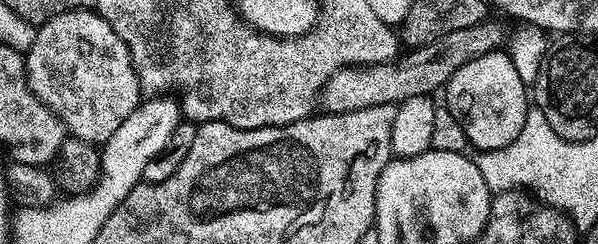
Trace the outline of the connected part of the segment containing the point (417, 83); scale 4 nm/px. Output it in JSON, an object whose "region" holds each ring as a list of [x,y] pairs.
{"region":[[[486,19],[480,21],[478,25],[463,27],[459,31],[451,31],[442,37],[436,37],[431,43],[418,45],[408,50],[409,54],[400,56],[396,61],[388,65],[368,65],[366,67],[349,66],[335,73],[325,84],[323,90],[324,108],[331,113],[346,113],[347,111],[363,111],[363,107],[379,107],[380,105],[398,106],[407,99],[416,97],[428,97],[444,90],[448,85],[451,75],[459,71],[465,63],[471,63],[473,59],[479,56],[485,56],[488,53],[498,52],[505,41],[505,29],[497,21]]]}

